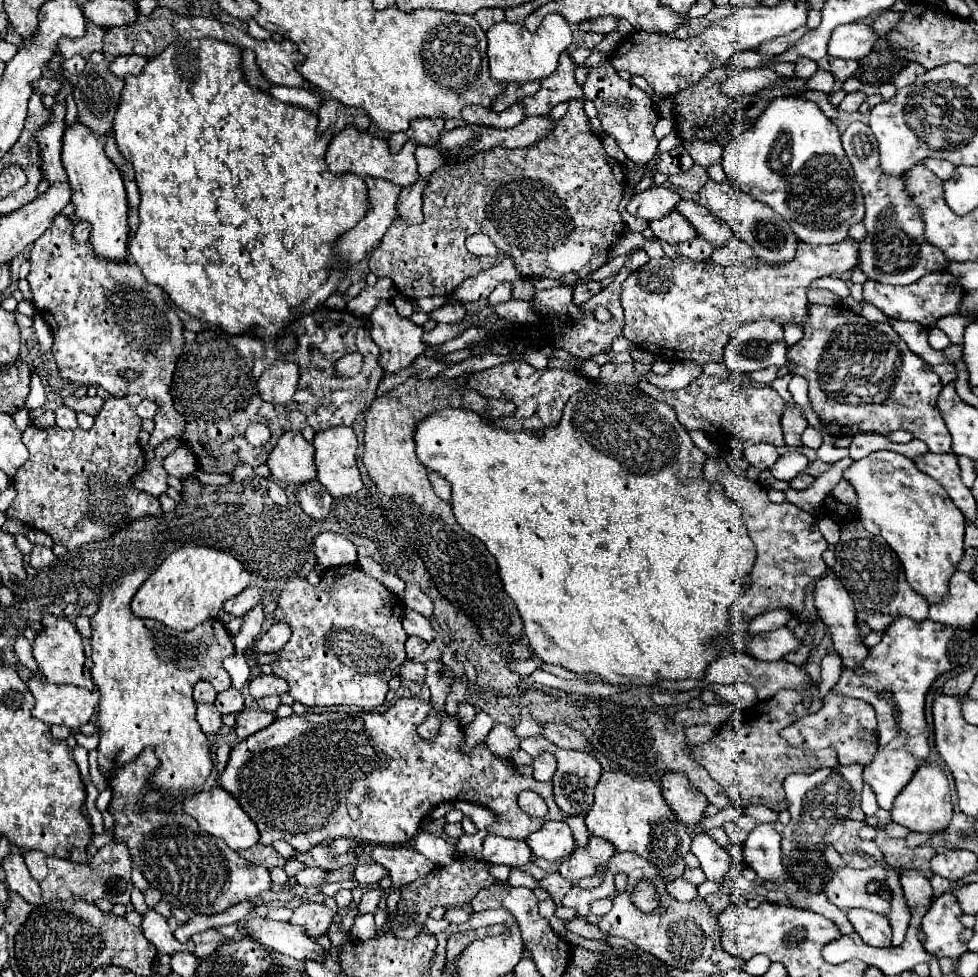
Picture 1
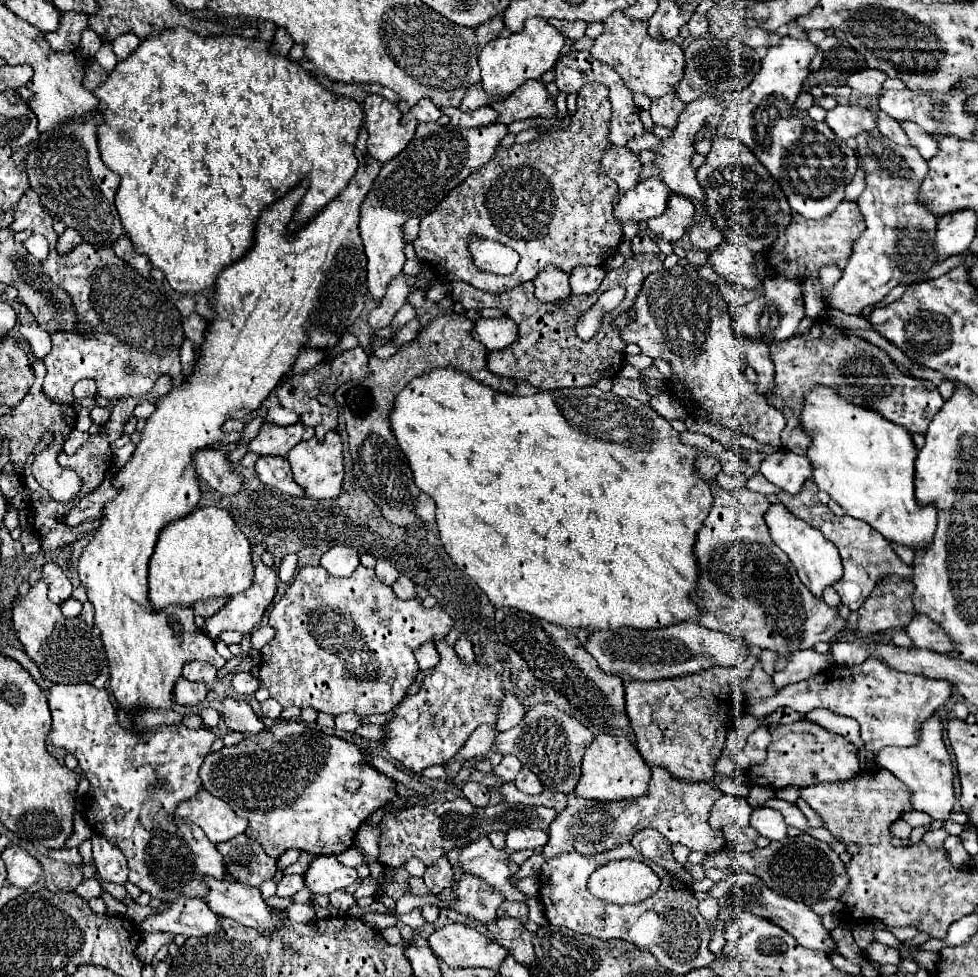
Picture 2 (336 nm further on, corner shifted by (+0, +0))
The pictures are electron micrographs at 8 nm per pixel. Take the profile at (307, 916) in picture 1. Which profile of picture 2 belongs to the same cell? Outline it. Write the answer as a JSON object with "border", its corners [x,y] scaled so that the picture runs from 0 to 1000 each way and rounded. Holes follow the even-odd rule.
{"border":[[[345,911],[345,913],[338,913],[338,915],[336,915],[336,923],[338,923],[340,927],[345,927],[347,931],[355,931],[355,929],[359,929],[359,927],[363,925],[363,919],[361,919],[361,915],[355,913],[355,911]]]}

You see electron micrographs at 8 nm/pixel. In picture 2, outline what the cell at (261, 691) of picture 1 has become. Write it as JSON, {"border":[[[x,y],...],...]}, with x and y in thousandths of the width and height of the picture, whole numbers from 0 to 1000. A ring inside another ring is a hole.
{"border":[[[240,688],[236,700],[244,710],[261,710],[265,704],[265,696],[259,694],[255,688]]]}

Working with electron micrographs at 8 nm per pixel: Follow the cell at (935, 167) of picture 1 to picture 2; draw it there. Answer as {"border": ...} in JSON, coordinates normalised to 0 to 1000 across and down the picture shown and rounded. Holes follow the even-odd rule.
{"border":[[[897,106],[889,108],[889,113],[891,113],[891,115],[897,119],[897,133],[899,133],[903,139],[907,139],[909,143],[913,143],[913,145],[917,145],[917,147],[929,149],[929,143],[927,143],[925,135],[919,131],[917,123],[913,123],[911,119],[905,119],[905,117],[901,117],[901,115],[899,115],[899,108],[897,108]]]}

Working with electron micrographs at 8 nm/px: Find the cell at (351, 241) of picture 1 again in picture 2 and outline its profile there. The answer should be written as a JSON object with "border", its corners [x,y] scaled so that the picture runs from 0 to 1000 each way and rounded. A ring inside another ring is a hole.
{"border":[[[369,129],[362,153],[367,164],[363,180],[359,182],[355,192],[328,217],[324,217],[324,221],[320,221],[314,229],[304,235],[293,233],[300,225],[304,209],[314,197],[314,184],[293,197],[291,203],[269,215],[261,231],[261,248],[257,256],[248,264],[232,272],[220,289],[220,303],[214,307],[214,313],[220,317],[220,328],[212,330],[210,348],[206,350],[203,362],[195,373],[189,393],[179,395],[175,401],[158,409],[161,420],[150,428],[136,467],[113,491],[116,499],[120,499],[122,506],[107,516],[103,536],[97,542],[95,553],[85,561],[85,567],[81,571],[81,592],[89,604],[91,614],[97,620],[97,639],[103,645],[103,655],[111,676],[113,708],[126,725],[175,725],[179,696],[185,692],[185,684],[193,676],[210,676],[222,684],[230,682],[230,676],[220,667],[220,657],[199,641],[199,628],[195,622],[177,620],[156,624],[150,612],[152,571],[156,567],[163,545],[173,534],[197,524],[206,510],[197,465],[208,459],[242,454],[248,448],[248,442],[232,444],[226,440],[228,434],[232,430],[248,430],[253,424],[261,422],[269,414],[269,409],[283,397],[283,393],[302,373],[310,356],[343,356],[347,346],[357,340],[357,336],[369,321],[377,297],[373,291],[375,262],[371,258],[365,233],[367,211],[390,174],[388,164],[381,164],[375,158],[375,142],[375,133],[373,129]]]}

